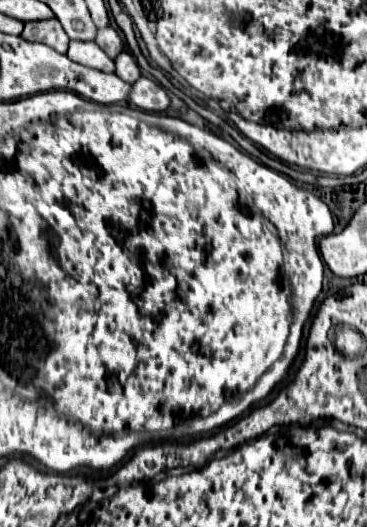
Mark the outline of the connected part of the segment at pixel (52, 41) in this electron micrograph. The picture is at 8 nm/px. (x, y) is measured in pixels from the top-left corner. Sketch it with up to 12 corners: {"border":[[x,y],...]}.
{"border":[[58,19],[24,25],[26,41],[68,51],[68,35]]}

